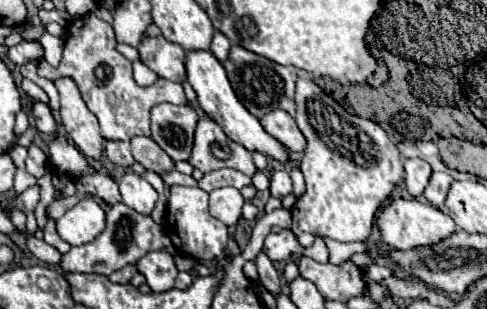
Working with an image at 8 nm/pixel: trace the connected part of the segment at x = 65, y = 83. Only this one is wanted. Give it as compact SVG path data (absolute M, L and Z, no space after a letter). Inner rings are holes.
M59 77L53 81L53 85L61 95L59 113L67 135L81 149L83 155L87 155L89 159L99 159L103 151L103 137L99 133L99 123L95 121L95 115L87 109L85 101L81 99L75 81L69 77Z

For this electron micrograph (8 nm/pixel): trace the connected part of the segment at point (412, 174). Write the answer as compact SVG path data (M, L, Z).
M423 159L405 161L405 187L415 199L421 199L429 177L431 177L431 167L427 161Z

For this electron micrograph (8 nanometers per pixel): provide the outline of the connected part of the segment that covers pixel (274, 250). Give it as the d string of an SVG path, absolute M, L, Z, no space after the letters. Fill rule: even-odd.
M283 229L281 233L269 233L265 237L263 251L271 261L287 261L293 255L305 255L305 249L299 245L291 229Z

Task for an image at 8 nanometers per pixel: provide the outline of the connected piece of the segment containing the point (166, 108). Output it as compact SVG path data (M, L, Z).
M159 103L151 109L151 139L173 161L187 161L197 119L195 109L189 105Z

